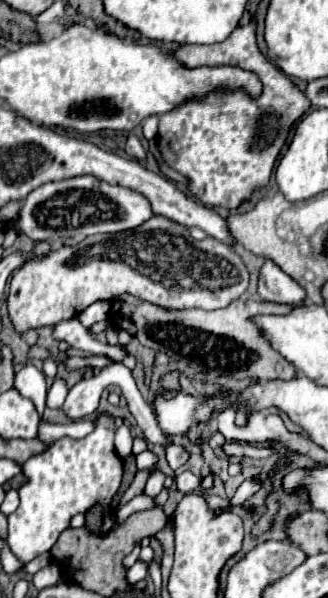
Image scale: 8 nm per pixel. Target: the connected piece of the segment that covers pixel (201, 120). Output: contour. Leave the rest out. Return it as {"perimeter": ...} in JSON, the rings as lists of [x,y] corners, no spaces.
{"perimeter":[[[256,24],[238,26],[228,40],[210,46],[180,46],[176,58],[188,66],[240,66],[260,76],[264,92],[260,98],[250,98],[244,92],[218,90],[208,94],[202,102],[188,102],[176,110],[160,116],[158,146],[174,170],[188,176],[190,192],[204,206],[236,208],[242,200],[252,196],[254,188],[266,186],[274,162],[286,142],[288,130],[308,112],[310,100],[286,78],[286,74],[270,64],[256,46]]]}

